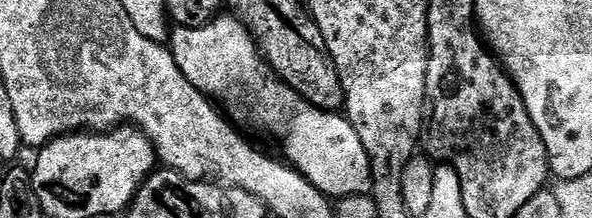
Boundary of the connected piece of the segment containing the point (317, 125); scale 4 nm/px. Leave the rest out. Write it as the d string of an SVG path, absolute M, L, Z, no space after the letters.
M219 16L195 30L175 29L169 35L168 48L174 53L180 72L188 76L201 94L219 103L226 102L227 108L234 114L242 114L244 121L255 122L260 129L286 138L285 161L319 192L339 200L346 195L365 195L370 190L368 152L364 152L364 144L360 144L360 136L356 136L350 121L341 113L318 110L303 102L266 65L260 47L239 18Z

